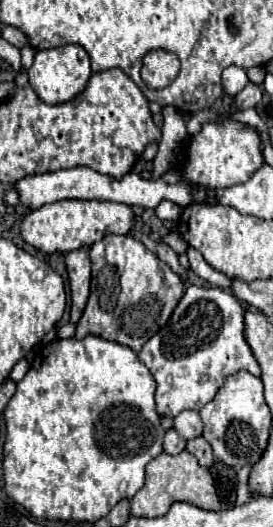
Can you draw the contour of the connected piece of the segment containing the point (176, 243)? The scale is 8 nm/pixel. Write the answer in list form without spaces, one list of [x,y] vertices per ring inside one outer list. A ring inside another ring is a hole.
[[[167,233],[165,237],[161,237],[163,243],[167,243],[171,249],[175,249],[177,255],[183,255],[187,251],[187,243],[181,239],[179,233]]]

